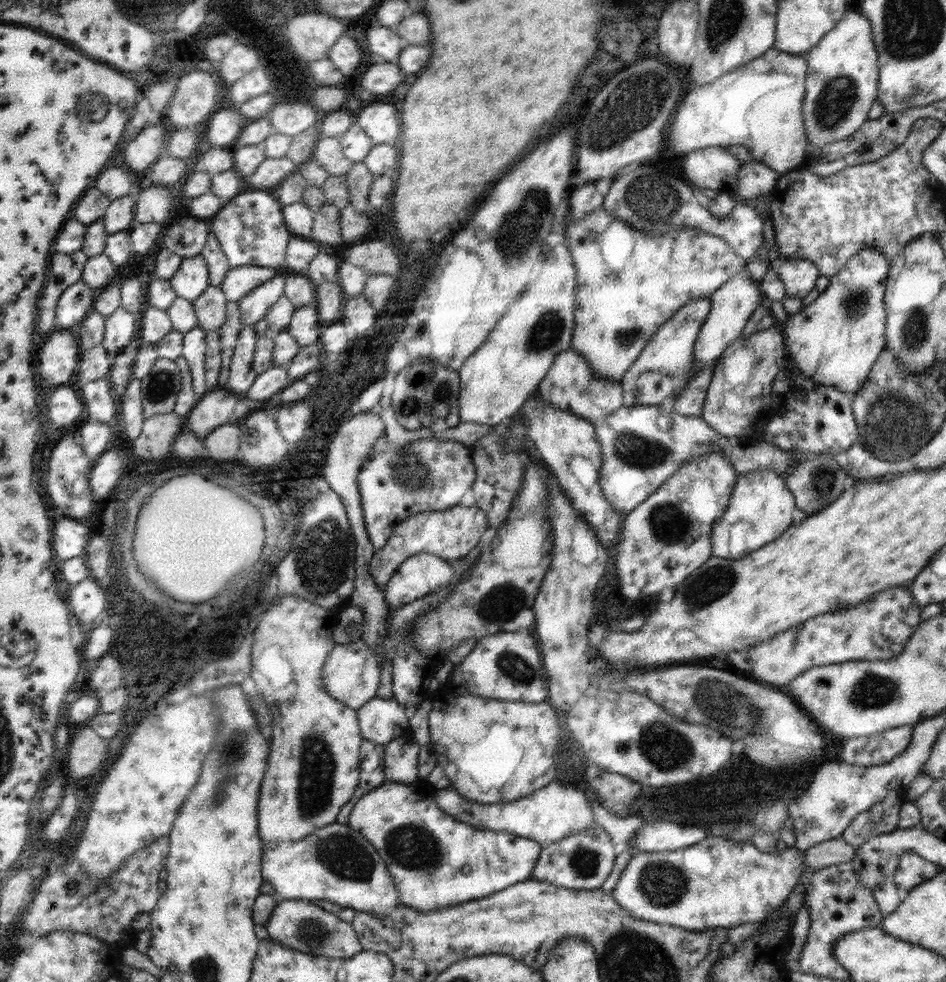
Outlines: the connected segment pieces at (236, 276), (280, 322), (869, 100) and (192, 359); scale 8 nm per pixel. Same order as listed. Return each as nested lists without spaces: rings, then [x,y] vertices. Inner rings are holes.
[[[265,266],[231,267],[219,287],[228,301],[237,303],[251,290],[270,280],[275,274],[276,269]]]
[[[282,295],[270,307],[264,318],[255,324],[257,338],[273,338],[286,330],[295,309],[290,299],[286,298],[286,295]]]
[[[857,8],[848,9],[836,26],[829,30],[816,46],[804,54],[807,61],[806,94],[804,94],[805,133],[809,149],[844,141],[865,123],[878,96],[878,57],[875,51],[872,25]]]
[[[196,326],[183,334],[182,358],[187,360],[192,375],[193,391],[197,401],[200,401],[208,388],[205,383],[205,333]]]

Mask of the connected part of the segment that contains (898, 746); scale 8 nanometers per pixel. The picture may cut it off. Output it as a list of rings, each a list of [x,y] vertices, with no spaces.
[[[910,725],[889,728],[879,733],[843,740],[840,759],[848,764],[874,766],[895,759],[911,741]]]

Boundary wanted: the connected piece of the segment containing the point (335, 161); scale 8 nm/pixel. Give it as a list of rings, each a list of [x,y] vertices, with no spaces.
[[[320,136],[314,148],[312,159],[322,165],[330,175],[346,176],[352,162],[344,157],[339,139]]]

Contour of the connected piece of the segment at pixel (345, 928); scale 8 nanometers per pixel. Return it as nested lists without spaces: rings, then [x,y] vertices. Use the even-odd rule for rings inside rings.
[[[280,899],[265,927],[268,931],[268,939],[312,956],[345,959],[357,955],[363,949],[350,922],[338,918],[332,912],[326,912],[310,900]]]

